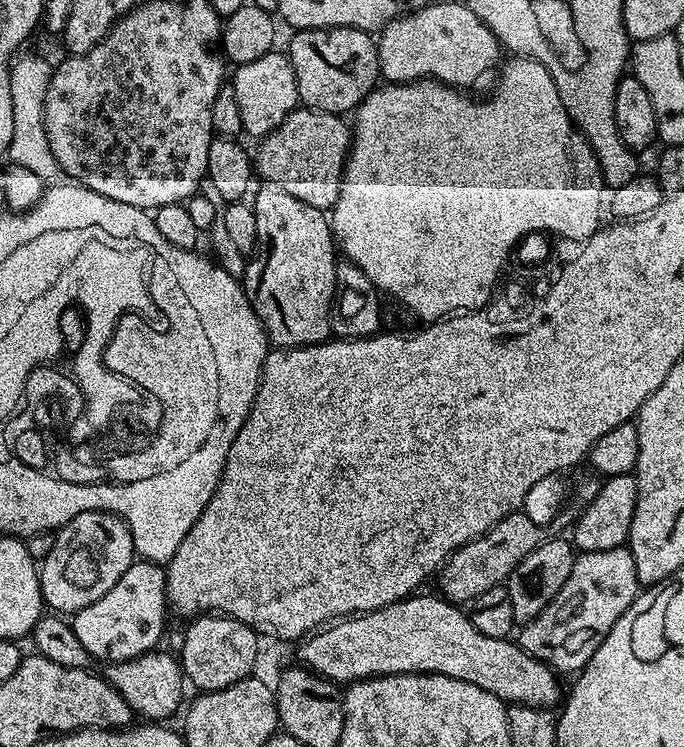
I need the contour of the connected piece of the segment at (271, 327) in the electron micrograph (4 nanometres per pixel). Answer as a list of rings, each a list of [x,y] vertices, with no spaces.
[[[264,182],[251,201],[256,215],[256,246],[254,256],[264,260],[252,260],[242,275],[244,291],[250,294],[252,309],[264,327],[269,341],[278,348],[302,348],[306,344],[322,344],[333,335],[332,306],[336,302],[336,266],[338,245],[332,234],[329,217],[321,209],[306,206],[294,194],[286,194],[280,186]]]

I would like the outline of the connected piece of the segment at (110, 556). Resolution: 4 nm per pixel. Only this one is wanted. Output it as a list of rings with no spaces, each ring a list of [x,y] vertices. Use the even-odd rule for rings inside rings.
[[[83,512],[56,532],[54,550],[39,565],[45,605],[56,614],[75,614],[98,602],[134,563],[132,535],[111,512]],[[68,612],[68,613],[66,613]]]

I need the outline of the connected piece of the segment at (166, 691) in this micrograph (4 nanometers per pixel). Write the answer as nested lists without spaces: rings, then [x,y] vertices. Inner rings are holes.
[[[153,650],[138,658],[124,660],[122,663],[105,665],[103,676],[109,684],[126,699],[135,715],[152,722],[164,722],[180,706],[186,689],[186,678],[179,659],[172,653]]]

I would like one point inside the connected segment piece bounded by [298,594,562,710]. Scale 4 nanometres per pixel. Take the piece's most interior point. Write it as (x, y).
(422, 633)

